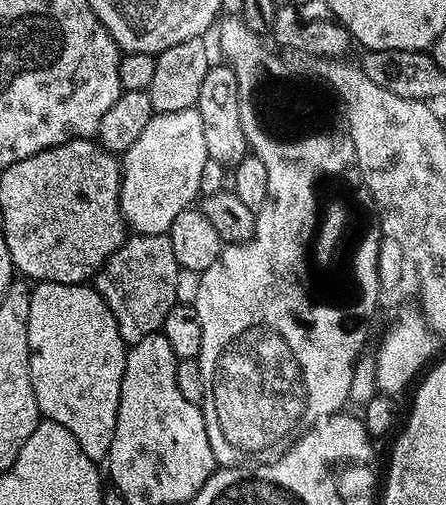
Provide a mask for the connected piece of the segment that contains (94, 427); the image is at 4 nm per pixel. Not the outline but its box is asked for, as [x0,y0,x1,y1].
[29,281,127,463]

